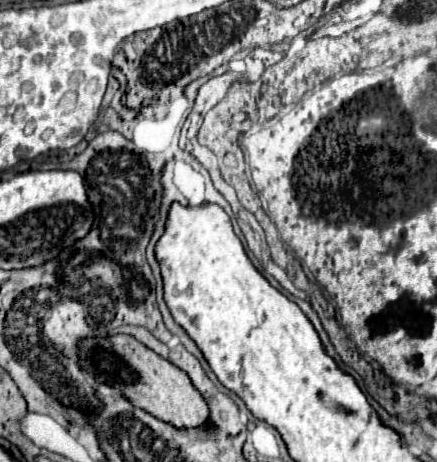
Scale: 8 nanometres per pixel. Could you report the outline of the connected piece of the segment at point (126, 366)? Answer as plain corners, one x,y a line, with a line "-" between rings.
114,335
104,339
84,339
80,343
80,359
82,367
94,379
114,385
124,391
124,395
144,411
154,417
178,427
178,429
194,429
194,427
214,427
210,423
210,407
200,391
194,387
192,379
186,371
172,365
168,359
160,357
140,341
130,335

